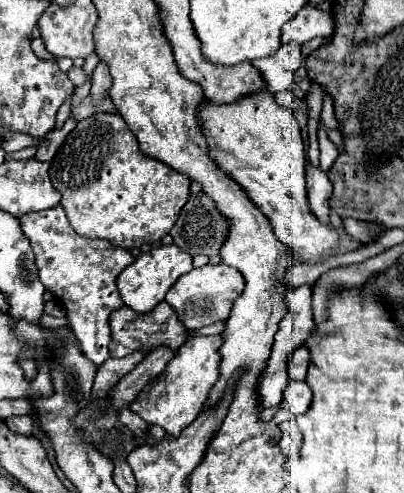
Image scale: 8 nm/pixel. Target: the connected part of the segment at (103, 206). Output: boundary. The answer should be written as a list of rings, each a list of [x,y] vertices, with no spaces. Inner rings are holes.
[[[97,114],[97,116],[85,118],[83,122],[79,122],[79,124],[67,134],[65,142],[61,144],[61,148],[57,150],[57,154],[55,154],[53,162],[51,162],[51,182],[53,182],[53,186],[61,192],[61,196],[63,196],[63,198],[61,198],[61,206],[63,206],[63,210],[65,210],[67,218],[69,218],[69,224],[73,226],[73,230],[75,230],[79,236],[83,236],[83,238],[101,238],[101,240],[107,238],[111,244],[121,246],[121,248],[140,247],[143,243],[151,244],[151,242],[159,242],[165,234],[169,234],[169,230],[173,228],[173,224],[175,224],[175,220],[177,220],[177,216],[179,216],[179,212],[181,212],[181,208],[183,208],[183,204],[185,204],[187,198],[189,198],[189,184],[191,184],[191,180],[189,180],[185,174],[175,172],[173,168],[165,166],[163,162],[145,156],[145,154],[139,150],[137,138],[133,136],[133,132],[129,130],[129,126],[125,124],[125,120],[123,120],[119,114]]]

